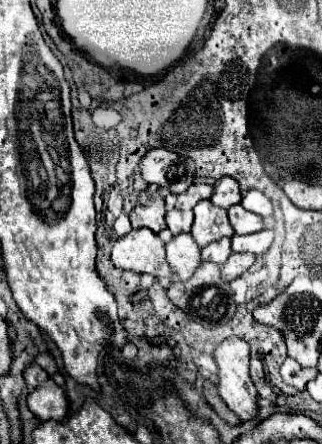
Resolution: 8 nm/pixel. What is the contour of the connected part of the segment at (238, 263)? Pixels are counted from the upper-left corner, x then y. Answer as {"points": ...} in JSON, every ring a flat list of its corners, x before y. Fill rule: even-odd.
{"points":[[231,254,229,256,229,260,221,266,221,278,225,280,225,282,229,282,229,280,235,280,235,278,239,278,245,270,249,270,251,266,253,266,253,262,255,262,255,258,253,258,253,254]]}

